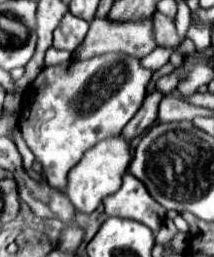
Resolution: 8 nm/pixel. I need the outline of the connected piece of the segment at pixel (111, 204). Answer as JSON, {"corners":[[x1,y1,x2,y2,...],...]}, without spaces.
{"corners":[[130,173,124,175,122,187,104,201,104,209,110,217,134,219,138,223,144,223,154,233,158,233,166,219,166,209,158,201,154,201,144,183]]}

